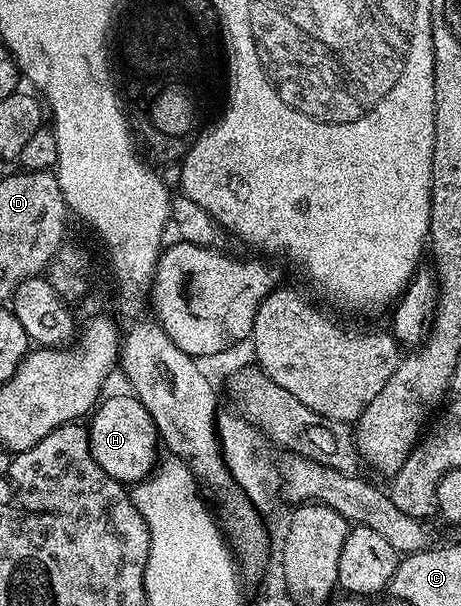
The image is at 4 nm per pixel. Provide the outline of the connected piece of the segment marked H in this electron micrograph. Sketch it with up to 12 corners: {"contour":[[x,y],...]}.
{"contour":[[132,394],[107,396],[87,420],[99,470],[123,485],[159,458],[157,427]]}

